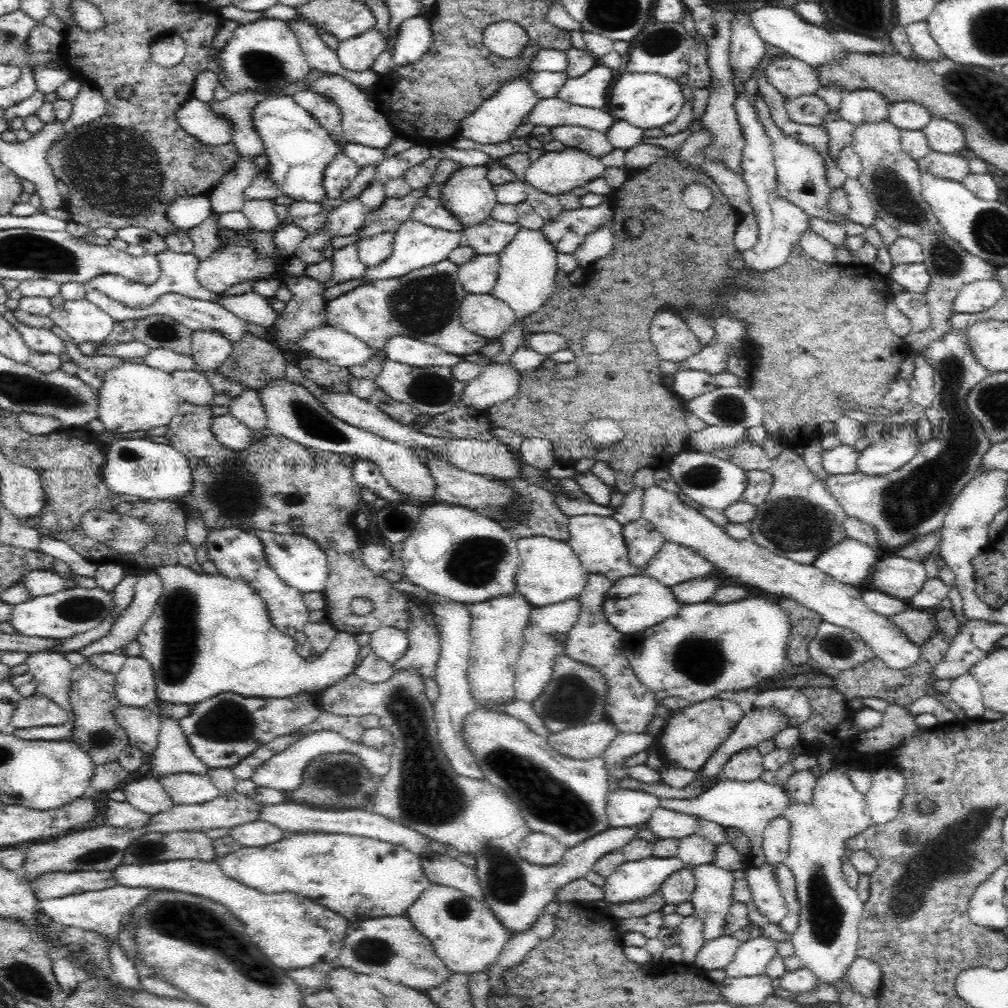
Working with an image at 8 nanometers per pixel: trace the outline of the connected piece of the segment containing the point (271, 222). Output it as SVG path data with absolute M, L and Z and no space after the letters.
M256 198L246 199L241 211L250 221L251 230L274 230L279 226L279 220L292 220L288 210L288 206L277 205L272 198Z

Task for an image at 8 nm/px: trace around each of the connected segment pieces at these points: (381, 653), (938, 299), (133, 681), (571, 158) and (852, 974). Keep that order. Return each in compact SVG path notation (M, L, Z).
M393 627L378 628L372 632L370 652L392 665L398 662L408 650L409 641L404 630Z
M889 120L856 125L853 132L853 150L862 160L863 171L859 181L866 189L874 205L877 217L906 237L920 243L925 256L925 265L931 276L931 285L926 291L926 303L931 316L930 326L920 332L911 332L904 344L912 353L920 353L930 342L950 332L947 318L952 313L953 301L961 288L975 280L995 278L996 267L987 260L964 250L956 240L946 234L932 207L921 195L919 166L906 152L902 151L901 129Z
M129 656L115 674L115 691L122 705L149 708L157 700L155 674L145 658Z
M566 147L555 152L544 151L541 158L530 163L525 174L525 182L534 185L538 190L562 197L566 196L570 189L584 186L590 180L603 176L605 168L606 165L602 164L598 157L580 149Z
M857 956L852 968L848 968L848 985L852 985L856 993L875 999L882 986L880 965Z

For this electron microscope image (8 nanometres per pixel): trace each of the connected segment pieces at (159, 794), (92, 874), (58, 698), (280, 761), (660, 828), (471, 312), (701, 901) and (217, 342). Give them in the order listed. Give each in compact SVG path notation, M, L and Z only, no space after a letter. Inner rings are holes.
M146 778L125 785L127 801L138 810L149 815L170 810L175 803L168 796L157 778Z
M112 870L46 873L34 882L28 883L39 901L46 898L60 898L68 894L104 890L119 884Z
M56 651L32 653L25 663L28 665L27 672L37 682L37 692L51 698L66 712L71 713L68 692L74 666L66 659L65 654Z
M332 730L314 731L308 733L307 736L301 736L294 744L290 744L288 748L284 748L282 752L276 753L276 756L258 766L252 774L251 780L256 783L256 786L275 788L287 793L296 790L300 786L302 772L304 772L306 764L313 758L328 754L328 752L351 751L353 747L355 747L354 744L346 740L339 732Z
M658 807L652 813L647 826L659 839L681 841L691 832L697 834L697 828L699 827L697 820L698 817L692 818L691 815Z
M469 294L461 302L464 328L487 339L499 338L514 324L514 311L491 294Z
M713 864L695 866L696 888L691 903L694 914L703 920L704 940L722 936L727 928L727 916L733 902L733 871Z
M216 331L193 332L191 357L200 375L216 371L228 361L232 350L232 343Z

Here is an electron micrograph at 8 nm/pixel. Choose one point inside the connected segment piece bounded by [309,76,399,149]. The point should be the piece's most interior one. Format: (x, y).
(362, 123)

